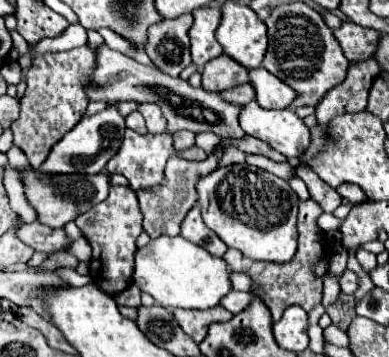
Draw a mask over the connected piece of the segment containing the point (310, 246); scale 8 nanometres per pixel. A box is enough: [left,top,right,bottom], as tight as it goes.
[247,200,329,322]

